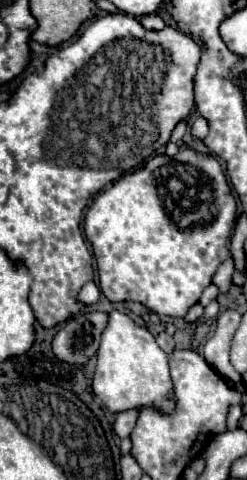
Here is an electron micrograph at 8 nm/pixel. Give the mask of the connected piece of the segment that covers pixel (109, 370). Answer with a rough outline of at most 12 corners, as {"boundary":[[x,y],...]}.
{"boundary":[[118,310],[92,388],[114,414],[172,412],[166,352]]}

